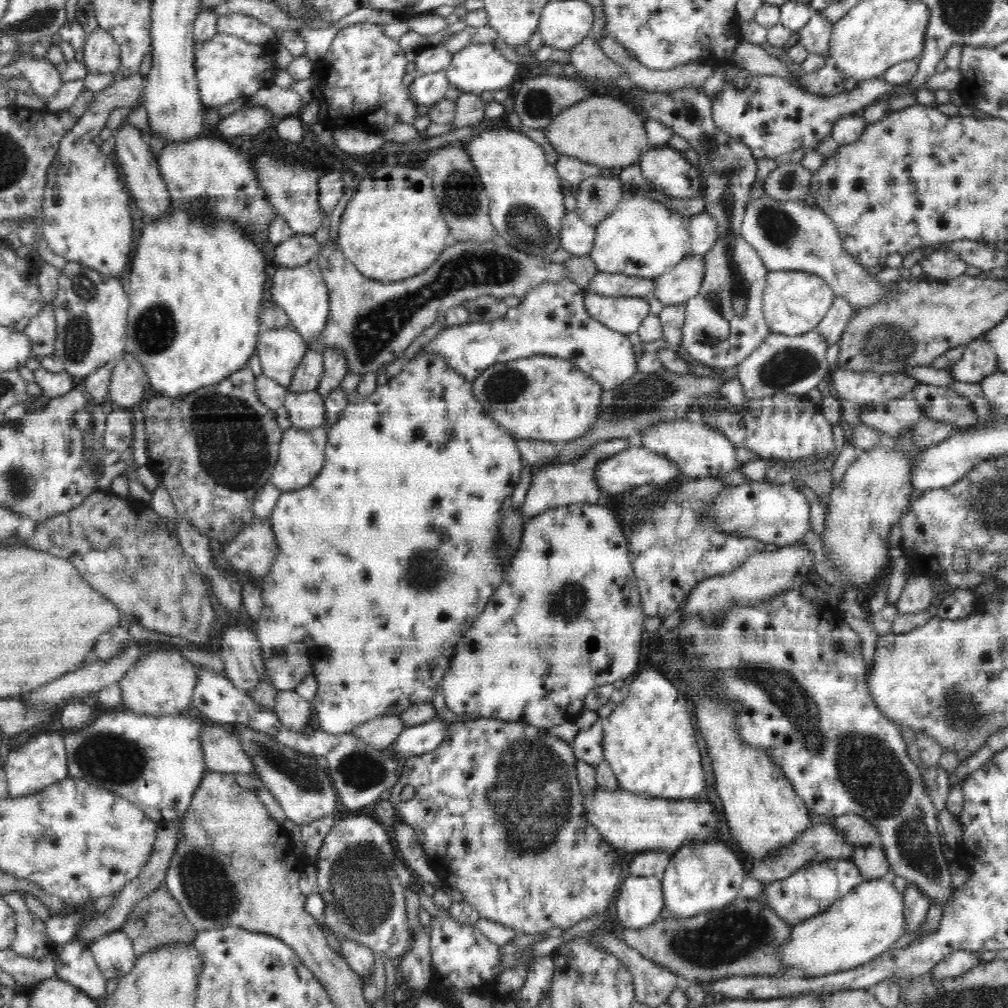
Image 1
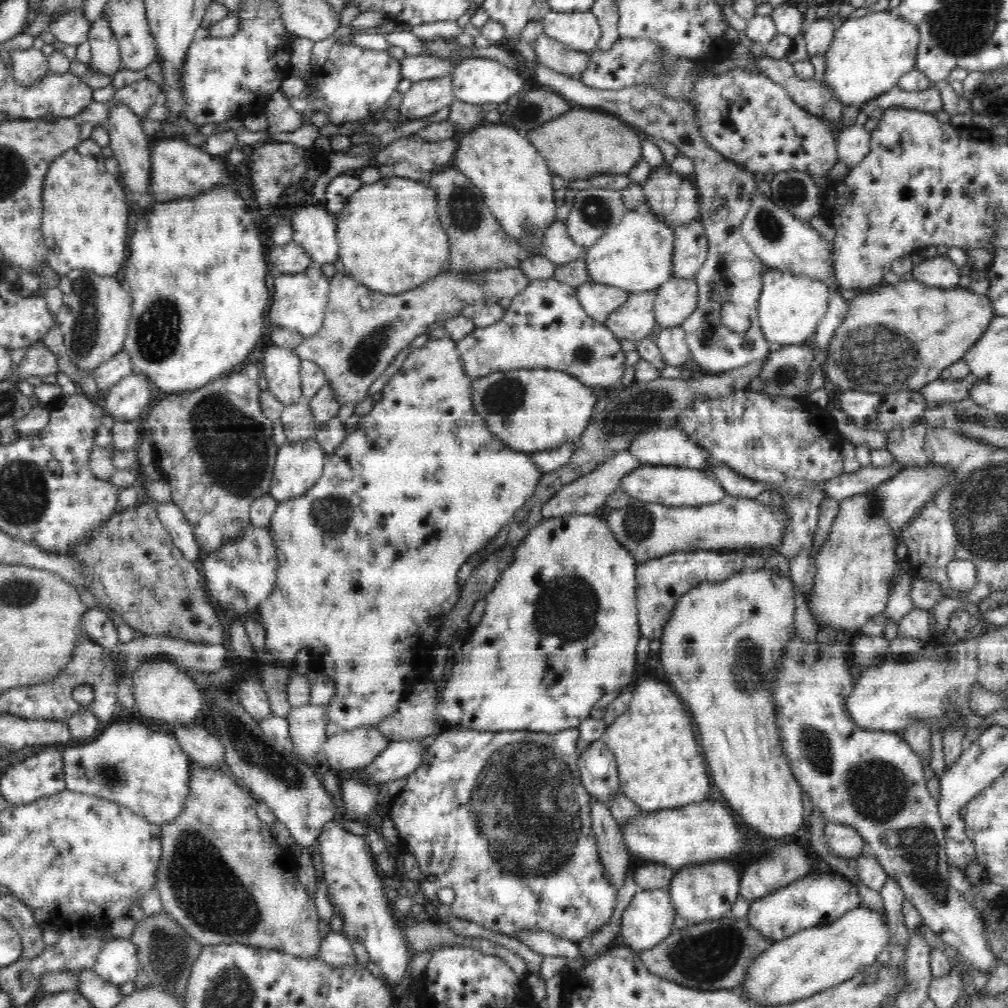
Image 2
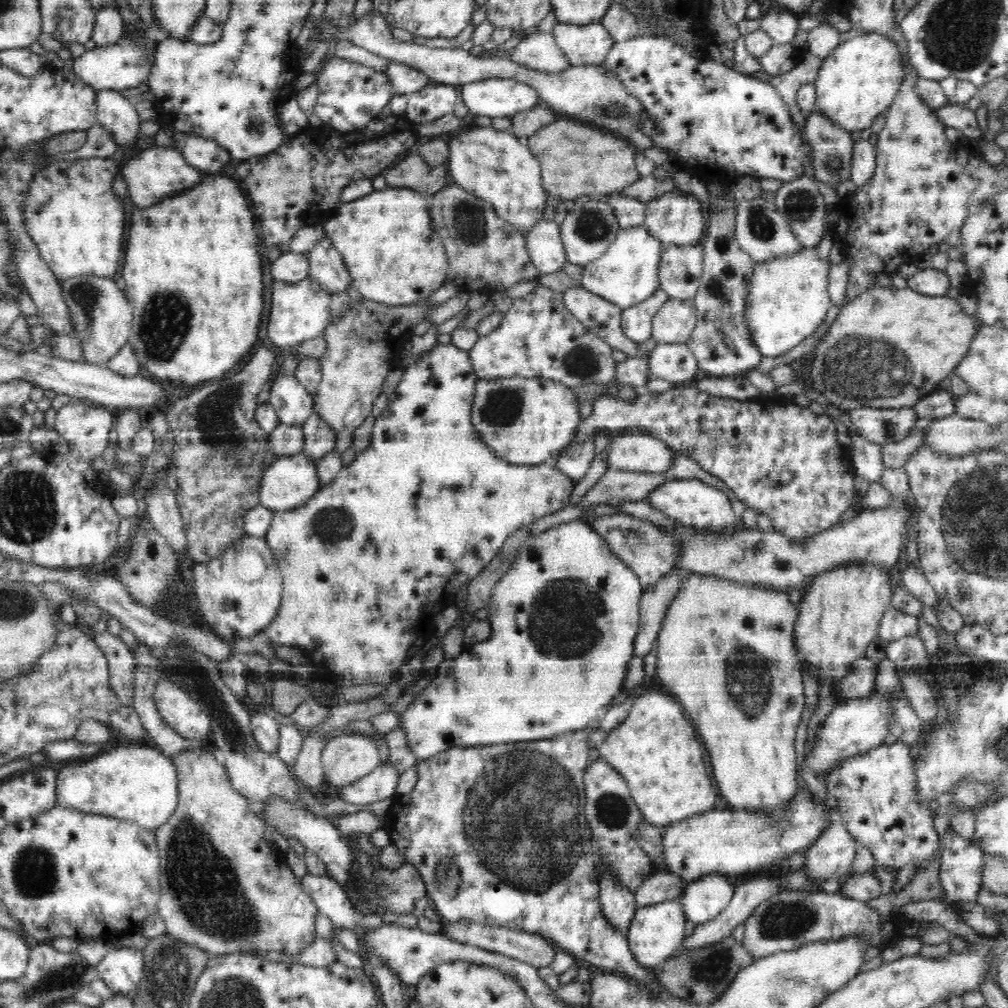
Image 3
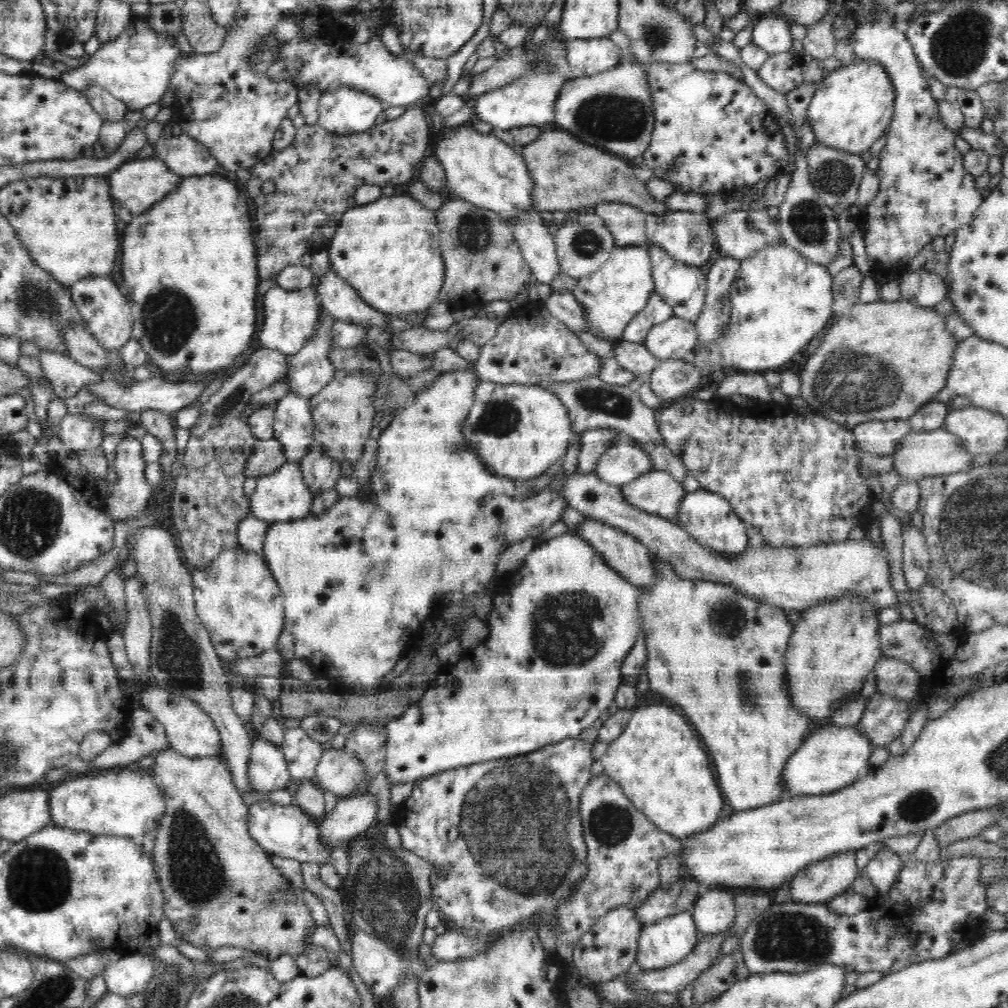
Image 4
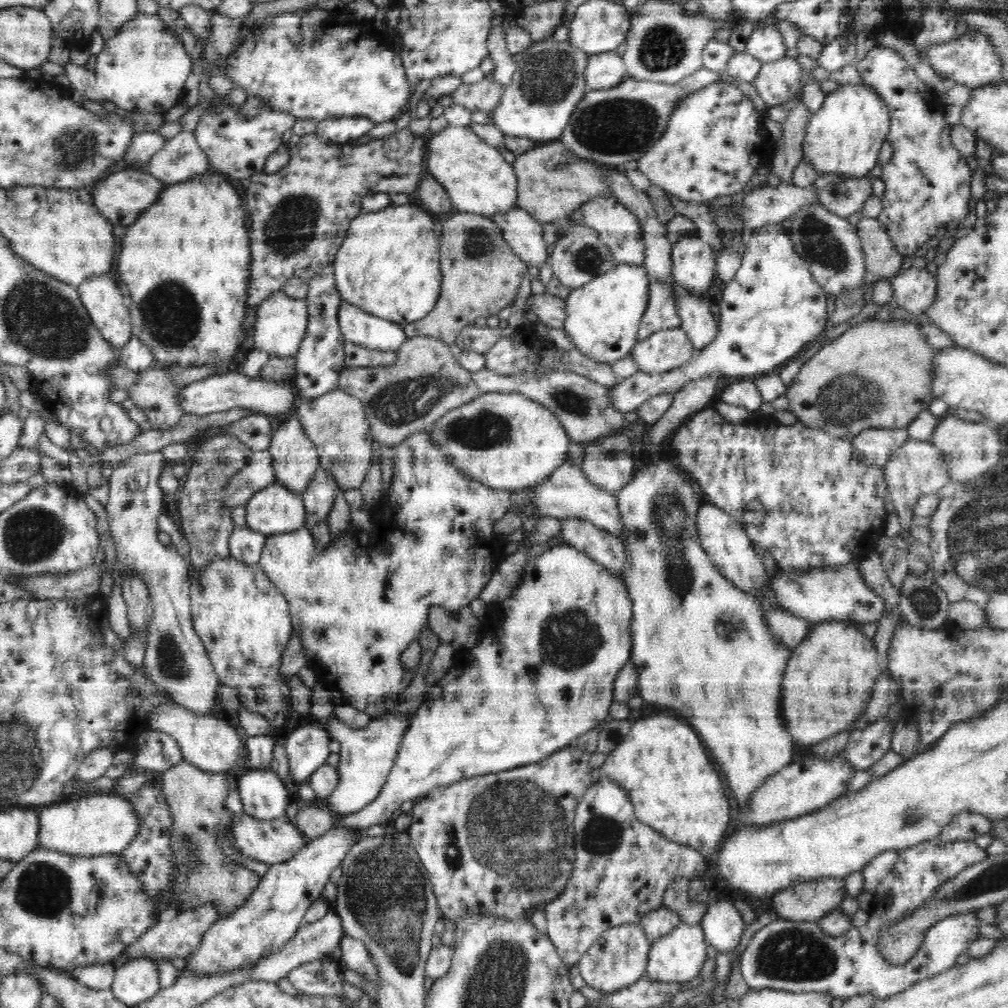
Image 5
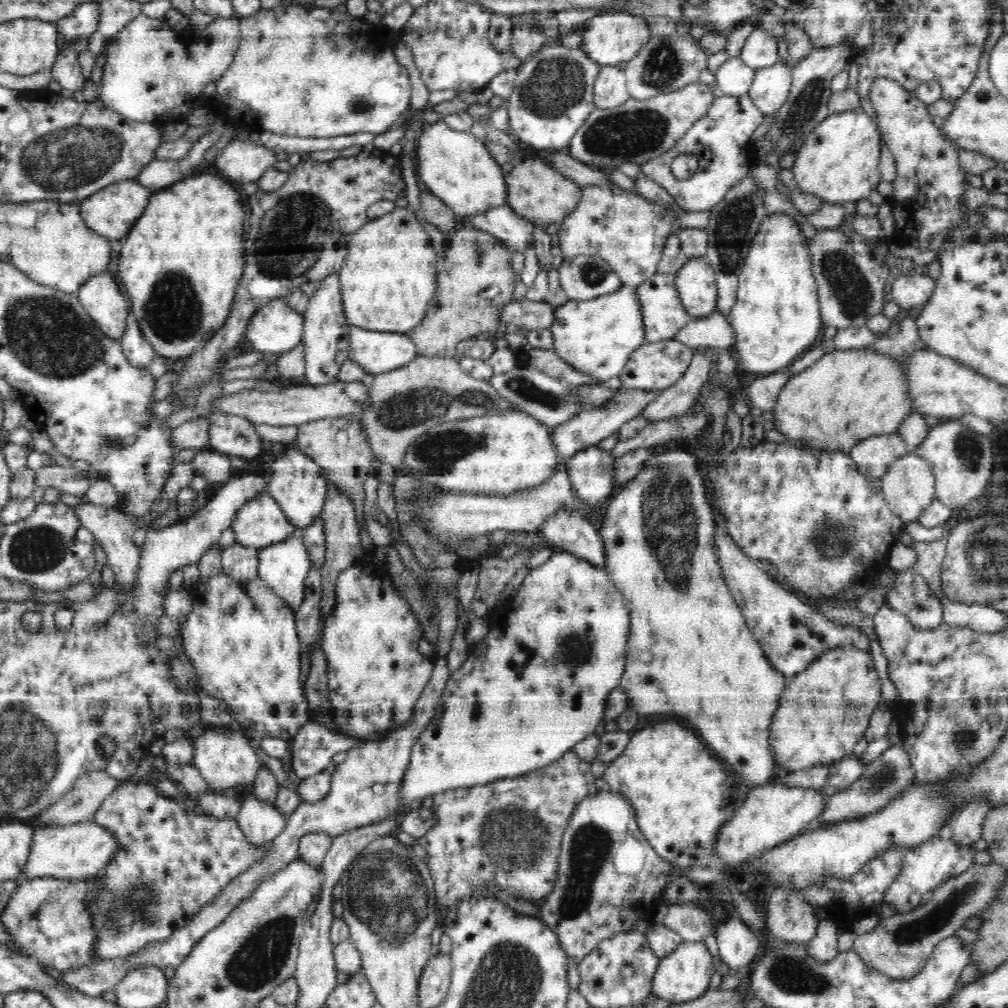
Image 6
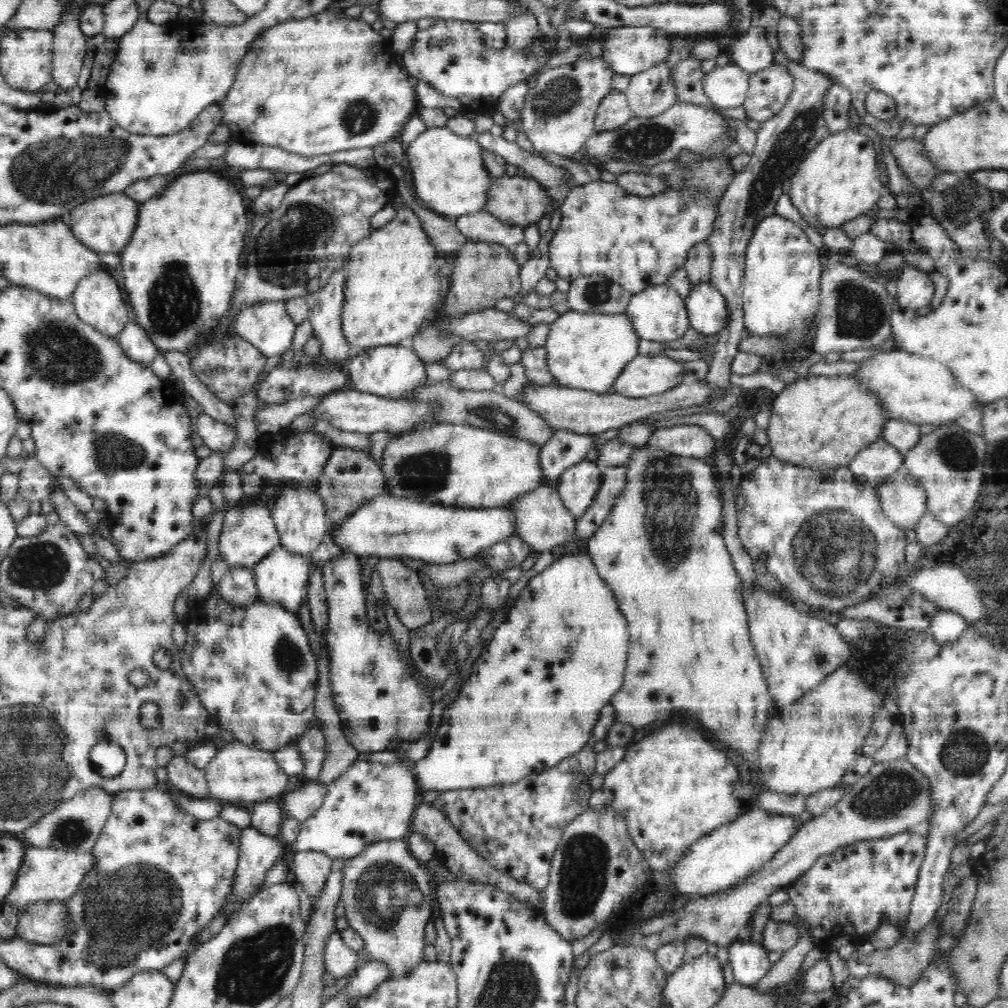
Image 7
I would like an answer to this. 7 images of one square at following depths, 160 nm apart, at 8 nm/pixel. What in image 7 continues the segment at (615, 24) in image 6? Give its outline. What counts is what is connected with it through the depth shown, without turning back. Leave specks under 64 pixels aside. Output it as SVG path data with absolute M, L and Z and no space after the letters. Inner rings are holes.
M619 26L607 28L607 36L602 40L602 60L605 60L616 74L632 76L643 70L653 67L660 61L667 59L672 45L670 41L674 37L671 33L651 26Z

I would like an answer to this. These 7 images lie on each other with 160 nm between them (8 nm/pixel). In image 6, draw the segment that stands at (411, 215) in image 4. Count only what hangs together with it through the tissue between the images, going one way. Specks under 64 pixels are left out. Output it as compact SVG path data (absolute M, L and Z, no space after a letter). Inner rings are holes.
M396 207L380 218L369 219L364 226L352 233L348 256L337 274L342 289L343 310L349 325L363 330L395 334L407 334L415 329L424 321L435 298L439 275L437 264L442 257L443 254L437 253L436 246L432 245L428 230L424 229L410 208Z

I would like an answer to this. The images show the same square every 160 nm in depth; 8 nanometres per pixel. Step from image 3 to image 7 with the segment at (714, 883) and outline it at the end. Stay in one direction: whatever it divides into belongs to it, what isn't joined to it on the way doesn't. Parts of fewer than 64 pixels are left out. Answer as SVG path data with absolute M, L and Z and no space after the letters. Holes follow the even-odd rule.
M738 939L727 948L736 983L753 987L770 970L772 963L762 944Z

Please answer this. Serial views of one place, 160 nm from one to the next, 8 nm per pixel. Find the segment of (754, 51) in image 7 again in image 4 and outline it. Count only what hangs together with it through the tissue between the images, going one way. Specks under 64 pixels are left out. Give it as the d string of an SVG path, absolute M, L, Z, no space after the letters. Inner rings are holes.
M784 16L759 17L754 24L752 44L766 49L769 55L788 52L793 45L790 22Z

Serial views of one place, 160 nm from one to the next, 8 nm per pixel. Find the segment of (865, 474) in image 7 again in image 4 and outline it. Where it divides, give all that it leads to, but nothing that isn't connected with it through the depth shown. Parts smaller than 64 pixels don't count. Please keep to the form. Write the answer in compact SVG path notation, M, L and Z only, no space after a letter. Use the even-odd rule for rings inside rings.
M909 419L869 420L857 424L852 430L858 450L880 457L895 453L900 440L910 431Z

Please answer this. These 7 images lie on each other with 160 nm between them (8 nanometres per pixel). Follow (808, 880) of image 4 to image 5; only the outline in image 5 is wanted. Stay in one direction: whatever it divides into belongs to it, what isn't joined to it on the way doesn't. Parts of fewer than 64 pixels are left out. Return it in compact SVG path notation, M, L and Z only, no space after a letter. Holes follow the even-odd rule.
M824 877L793 884L773 895L772 909L781 920L818 923L846 897L844 882L846 877Z

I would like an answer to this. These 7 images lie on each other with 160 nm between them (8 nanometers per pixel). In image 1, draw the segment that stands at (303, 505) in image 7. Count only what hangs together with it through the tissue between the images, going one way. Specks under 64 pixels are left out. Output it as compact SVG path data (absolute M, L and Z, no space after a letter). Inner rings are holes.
M290 326L261 331L255 353L263 375L288 390L296 368L309 350L302 336Z

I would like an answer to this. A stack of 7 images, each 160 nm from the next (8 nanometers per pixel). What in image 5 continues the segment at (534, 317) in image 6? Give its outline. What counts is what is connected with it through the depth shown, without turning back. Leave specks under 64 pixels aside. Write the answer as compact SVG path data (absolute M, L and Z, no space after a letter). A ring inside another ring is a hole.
M548 293L531 294L526 306L536 313L538 321L554 329L564 329L567 316L565 299Z

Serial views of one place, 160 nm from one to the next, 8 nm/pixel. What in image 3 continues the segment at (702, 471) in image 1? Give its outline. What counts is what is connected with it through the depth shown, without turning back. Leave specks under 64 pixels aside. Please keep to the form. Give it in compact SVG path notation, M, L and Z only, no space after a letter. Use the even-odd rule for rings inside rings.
M648 433L622 434L606 450L608 467L618 470L667 474L676 452Z

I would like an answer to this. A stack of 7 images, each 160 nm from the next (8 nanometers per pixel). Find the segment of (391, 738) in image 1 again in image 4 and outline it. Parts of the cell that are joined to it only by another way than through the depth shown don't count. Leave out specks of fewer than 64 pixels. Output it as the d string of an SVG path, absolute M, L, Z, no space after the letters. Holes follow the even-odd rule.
M326 749L315 768L314 780L320 783L325 792L330 791L339 797L358 793L364 781L364 763L352 751Z

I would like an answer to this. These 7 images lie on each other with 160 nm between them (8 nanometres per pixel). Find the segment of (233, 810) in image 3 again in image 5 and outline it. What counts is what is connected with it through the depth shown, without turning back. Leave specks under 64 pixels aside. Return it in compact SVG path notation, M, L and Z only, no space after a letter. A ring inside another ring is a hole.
M182 759L171 769L165 770L160 776L158 787L166 797L166 803L170 806L172 815L172 861L177 877L173 880L173 892L177 898L179 908L184 911L204 904L216 904L218 919L230 917L232 912L238 910L244 902L250 898L253 890L258 886L261 876L256 871L230 860L222 850L222 844L218 839L219 829L226 829L226 838L230 844L235 844L232 839L232 813L227 810L228 782L224 773L210 773L196 767Z

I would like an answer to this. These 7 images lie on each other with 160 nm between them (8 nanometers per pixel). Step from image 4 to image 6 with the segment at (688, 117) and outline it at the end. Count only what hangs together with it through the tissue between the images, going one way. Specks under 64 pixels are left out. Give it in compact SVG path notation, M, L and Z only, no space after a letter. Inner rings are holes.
M719 93L708 108L706 116L702 116L688 128L670 150L640 166L641 173L661 184L674 197L680 209L686 212L711 210L733 186L750 174L746 144L750 142L754 130L762 124L764 117L749 94L736 97ZM680 154L694 154L698 158L696 172L683 180L677 178L670 169L672 160Z

